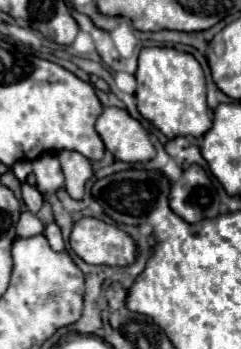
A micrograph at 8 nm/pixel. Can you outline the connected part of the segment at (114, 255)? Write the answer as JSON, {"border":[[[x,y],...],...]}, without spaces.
{"border":[[[81,218],[69,236],[71,250],[87,264],[129,266],[137,258],[131,236],[97,218]]]}

